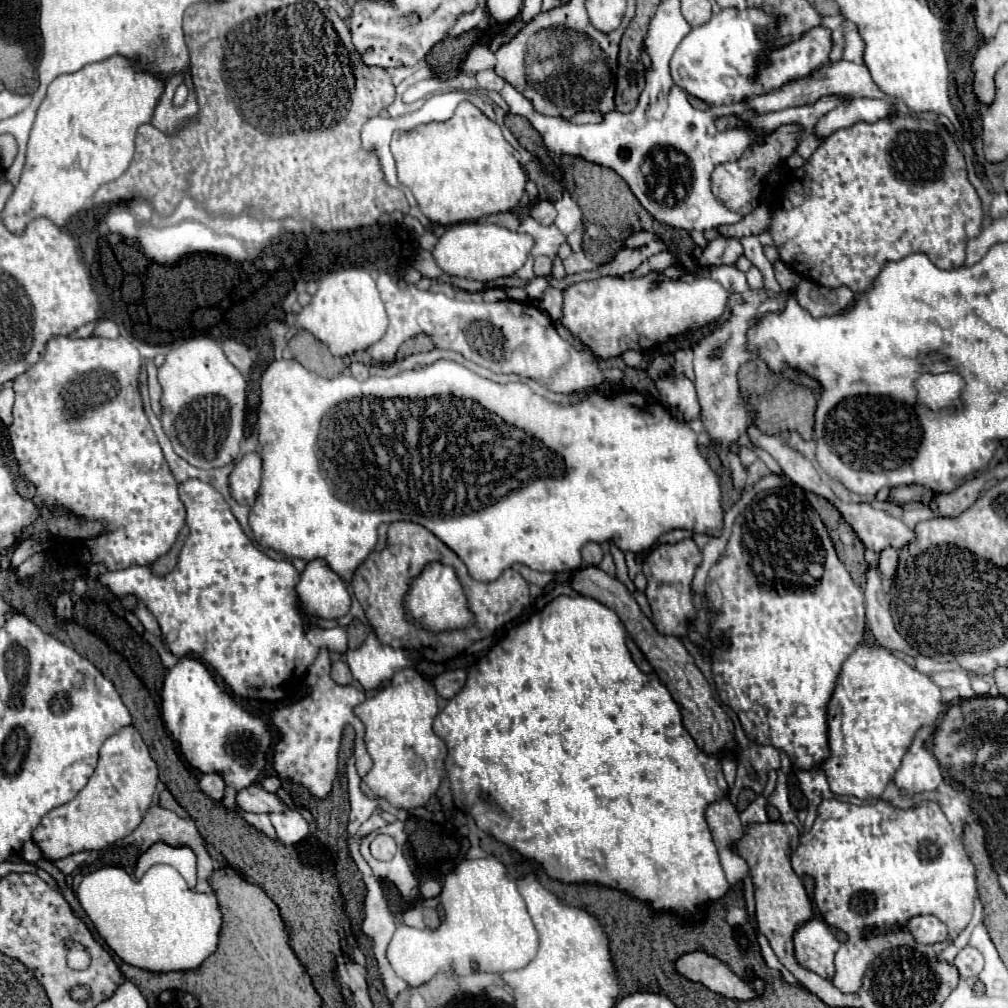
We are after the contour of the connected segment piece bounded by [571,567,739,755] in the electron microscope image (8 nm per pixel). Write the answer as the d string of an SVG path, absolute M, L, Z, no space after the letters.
M583 567L583 569L573 571L571 589L581 593L581 595L597 599L599 603L611 607L619 615L625 629L629 629L633 641L643 651L643 655L647 657L647 661L651 663L655 673L663 679L665 687L669 689L669 693L673 697L673 701L679 705L679 711L683 715L683 725L691 733L691 737L697 741L697 745L703 751L711 753L711 755L719 753L721 749L729 749L729 751L733 751L737 755L739 749L737 749L737 743L735 743L735 737L733 737L731 719L727 717L723 707L715 701L711 685L707 683L707 679L703 677L703 673L695 665L693 655L685 649L683 641L679 637L657 633L655 625L641 613L637 601L627 591L627 587L621 581L617 581L615 577L609 577L605 571L597 569L597 567Z

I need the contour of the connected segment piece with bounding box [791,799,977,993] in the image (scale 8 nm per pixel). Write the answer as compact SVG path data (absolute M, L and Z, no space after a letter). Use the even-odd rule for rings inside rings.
M827 799L817 807L817 817L813 827L801 835L799 847L791 855L793 869L799 875L811 875L815 879L815 905L825 919L825 923L847 933L847 943L839 947L835 955L835 977L833 985L843 993L859 991L863 983L863 975L869 965L881 955L885 949L911 947L929 957L939 955L971 921L973 903L977 899L975 885L975 867L965 853L963 839L953 831L951 823L943 815L937 803L921 803L915 809L895 809L885 801L877 801L871 805L851 805L839 799ZM911 915L935 915L949 927L949 941L941 945L919 945L911 939L911 935L879 935L879 939L863 939L859 931L867 927L867 923L883 923L895 925L903 923L903 919L911 919Z

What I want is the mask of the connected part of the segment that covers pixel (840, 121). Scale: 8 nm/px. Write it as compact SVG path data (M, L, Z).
M851 99L841 105L837 105L833 111L823 115L819 123L815 125L815 135L819 139L827 139L837 129L851 127L859 121L875 123L883 117L891 115L891 105L881 99Z

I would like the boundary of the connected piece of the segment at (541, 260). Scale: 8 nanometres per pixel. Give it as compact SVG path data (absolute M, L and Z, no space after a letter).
M535 257L533 271L535 271L535 275L539 275L539 277L549 275L549 273L551 273L551 259L549 259L549 257Z

